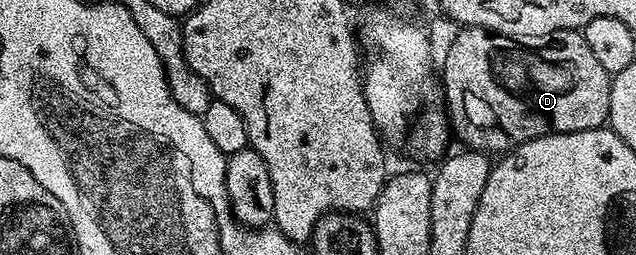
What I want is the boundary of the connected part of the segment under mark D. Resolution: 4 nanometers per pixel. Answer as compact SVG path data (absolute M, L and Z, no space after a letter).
M463 26L458 31L443 56L443 92L447 95L446 107L456 121L463 116L463 100L467 104L467 98L473 94L493 104L498 131L503 131L514 142L535 140L552 132L593 130L608 123L613 76L601 66L601 62L597 62L582 31L566 28L552 32L546 38L524 40L502 36L500 32L488 32L486 28Z

